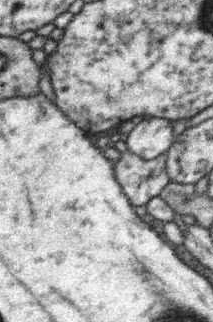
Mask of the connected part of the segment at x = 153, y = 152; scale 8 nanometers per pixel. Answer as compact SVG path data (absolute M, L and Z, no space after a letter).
M153 116L150 120L143 119L128 133L122 148L143 160L153 160L170 151L169 146L174 144L173 138L175 136L169 119Z

